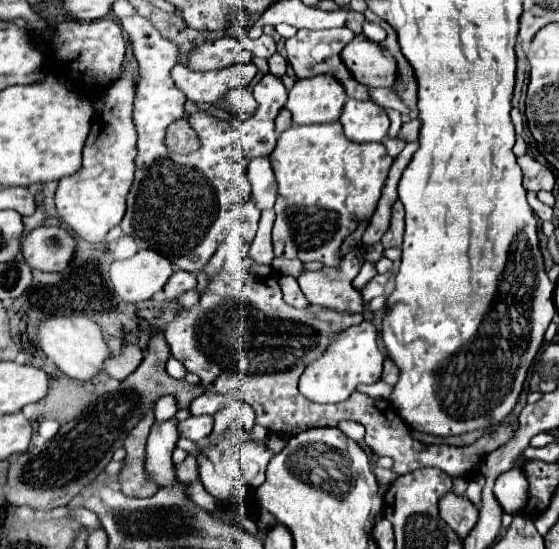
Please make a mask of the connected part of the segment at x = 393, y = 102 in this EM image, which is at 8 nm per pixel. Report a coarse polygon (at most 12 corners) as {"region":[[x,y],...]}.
{"region":[[369,88],[375,104],[409,118],[407,104],[391,88]]}

